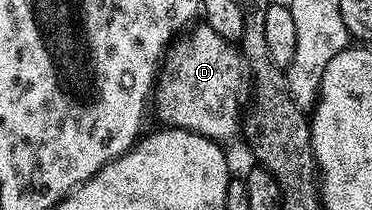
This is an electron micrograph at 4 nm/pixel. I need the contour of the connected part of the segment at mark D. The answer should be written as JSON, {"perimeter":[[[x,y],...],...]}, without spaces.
{"perimeter":[[[201,22],[192,29],[191,34],[174,39],[169,51],[165,53],[155,89],[155,116],[157,112],[162,125],[186,128],[212,140],[226,142],[225,140],[231,139],[240,128],[242,131],[241,103],[248,96],[250,99],[251,69],[244,52],[236,43],[227,38],[219,38],[219,34],[215,34],[215,30],[211,30],[209,24]]]}

